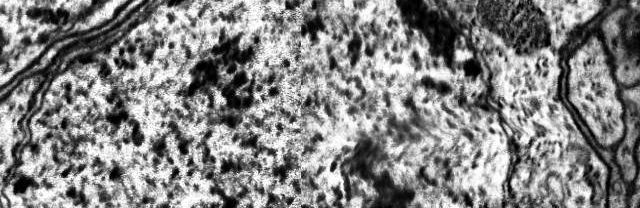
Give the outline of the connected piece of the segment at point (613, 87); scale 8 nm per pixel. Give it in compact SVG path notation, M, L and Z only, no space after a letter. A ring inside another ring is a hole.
M598 32L590 34L588 40L574 50L568 58L568 100L586 122L600 146L614 146L624 136L624 104L618 98L618 84L612 76L610 56L602 44Z

